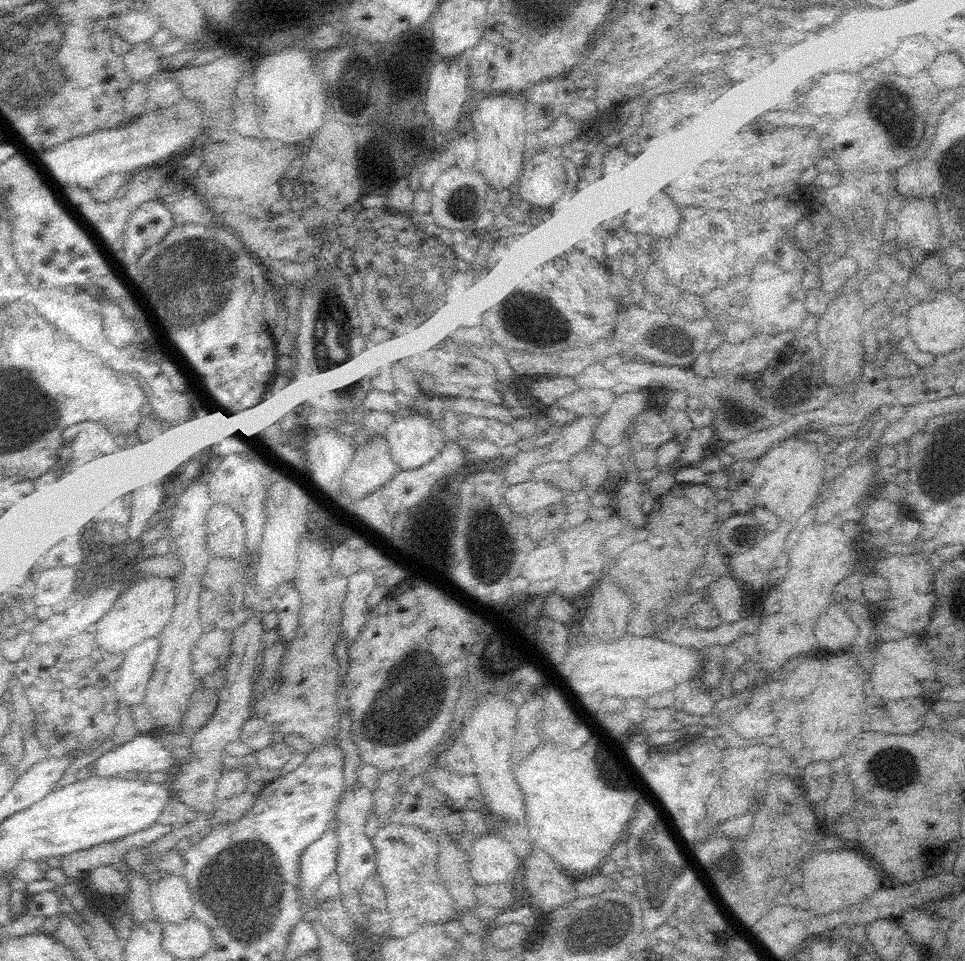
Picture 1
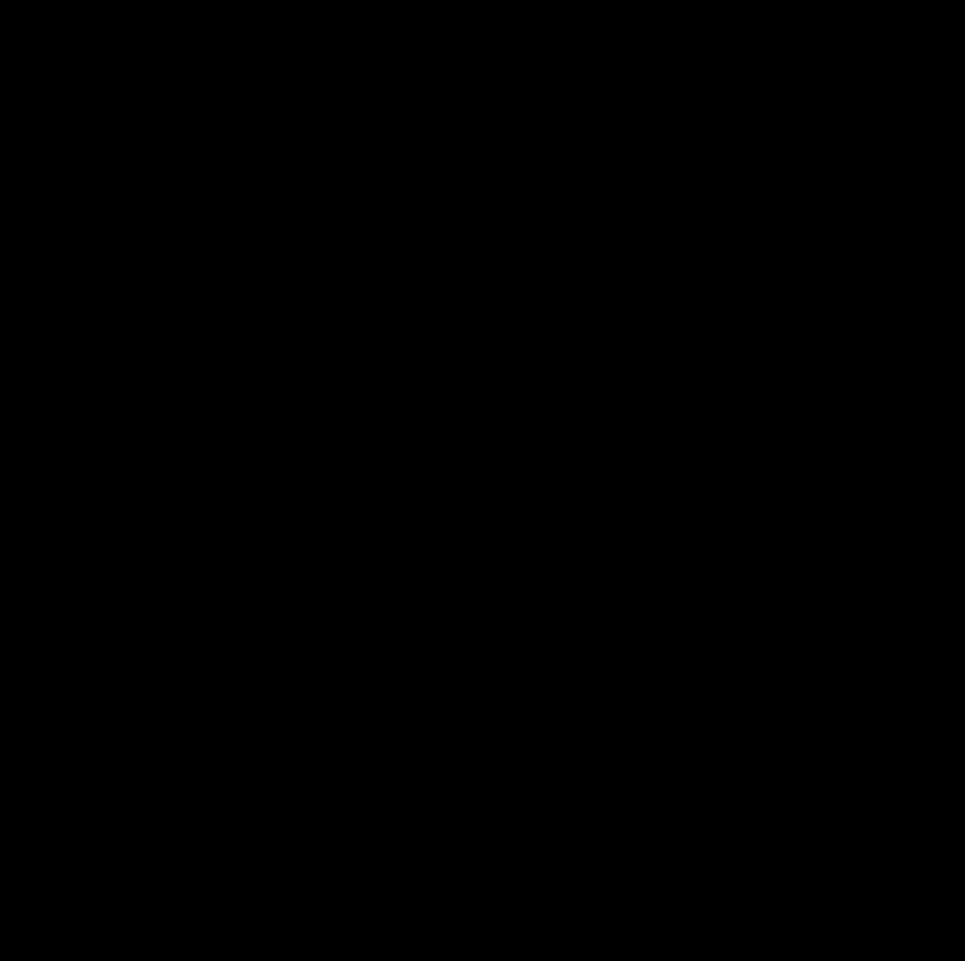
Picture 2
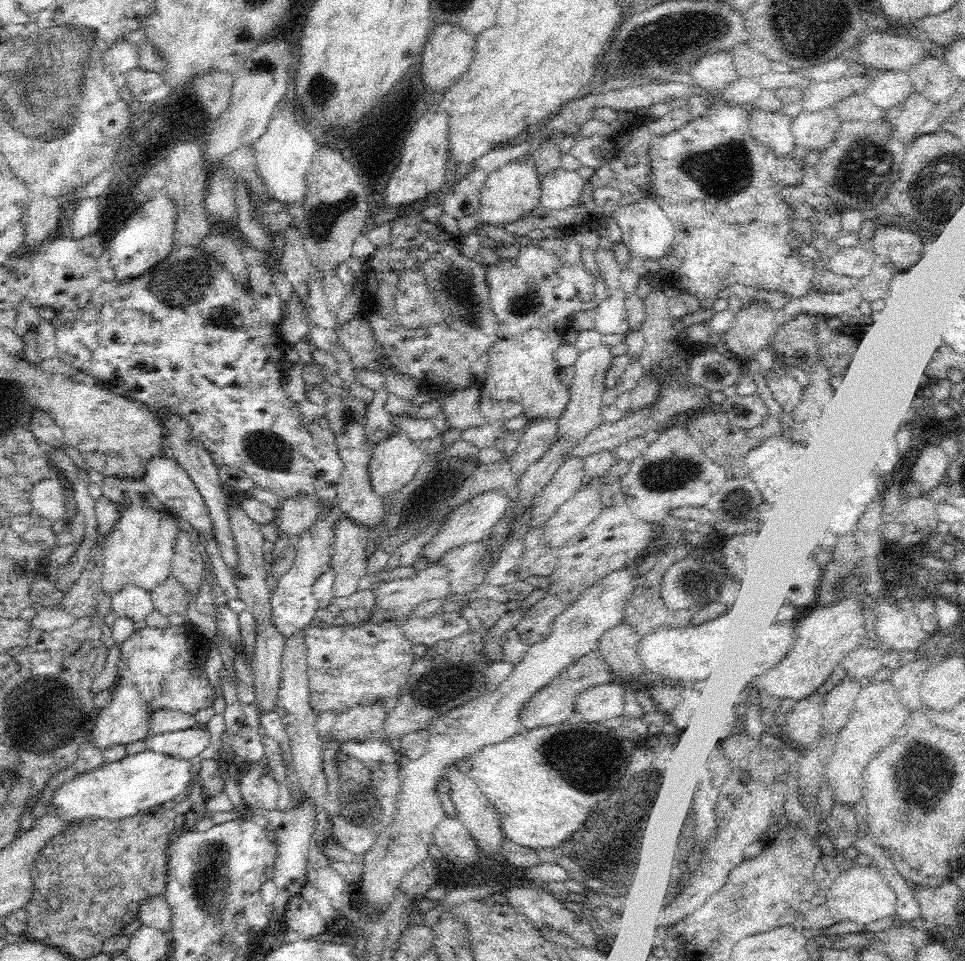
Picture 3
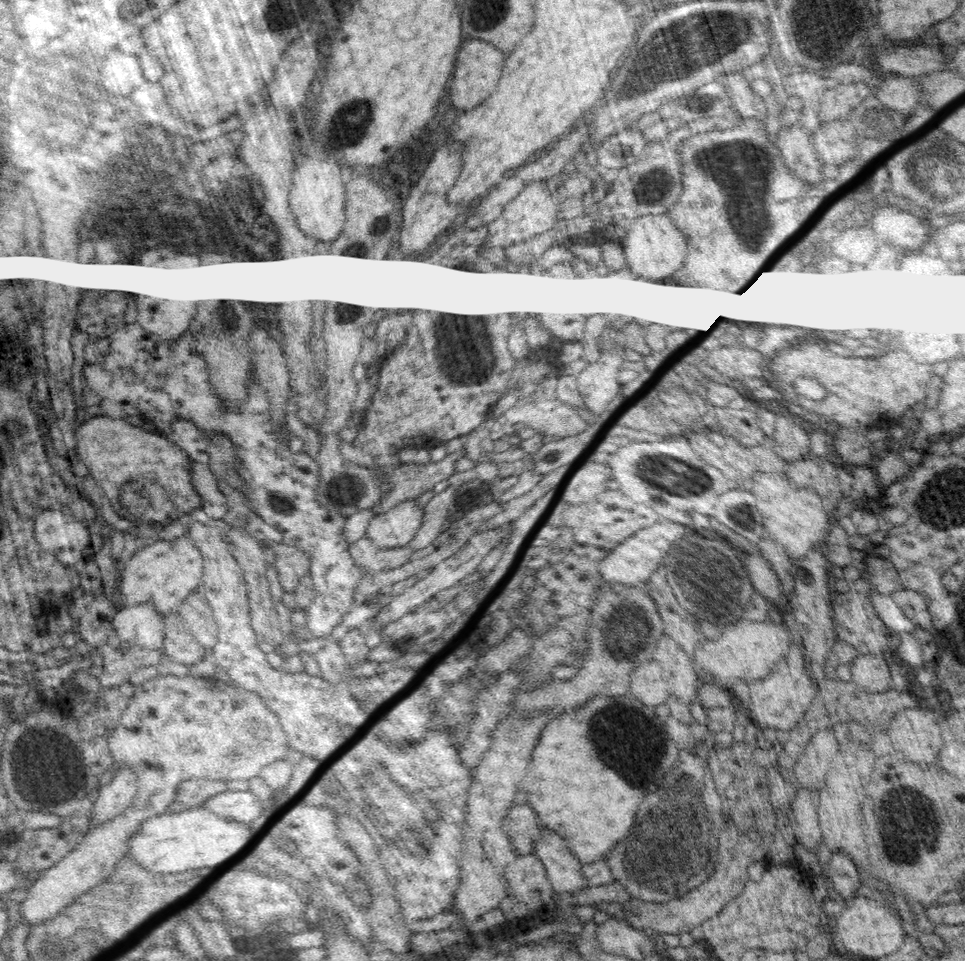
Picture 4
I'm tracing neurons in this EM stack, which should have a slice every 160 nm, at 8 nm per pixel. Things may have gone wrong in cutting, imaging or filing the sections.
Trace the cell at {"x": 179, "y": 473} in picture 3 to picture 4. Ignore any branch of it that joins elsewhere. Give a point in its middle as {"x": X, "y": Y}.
{"x": 410, "y": 796}

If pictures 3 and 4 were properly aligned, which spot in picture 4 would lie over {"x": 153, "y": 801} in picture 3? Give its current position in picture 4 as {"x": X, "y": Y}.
{"x": 180, "y": 862}

